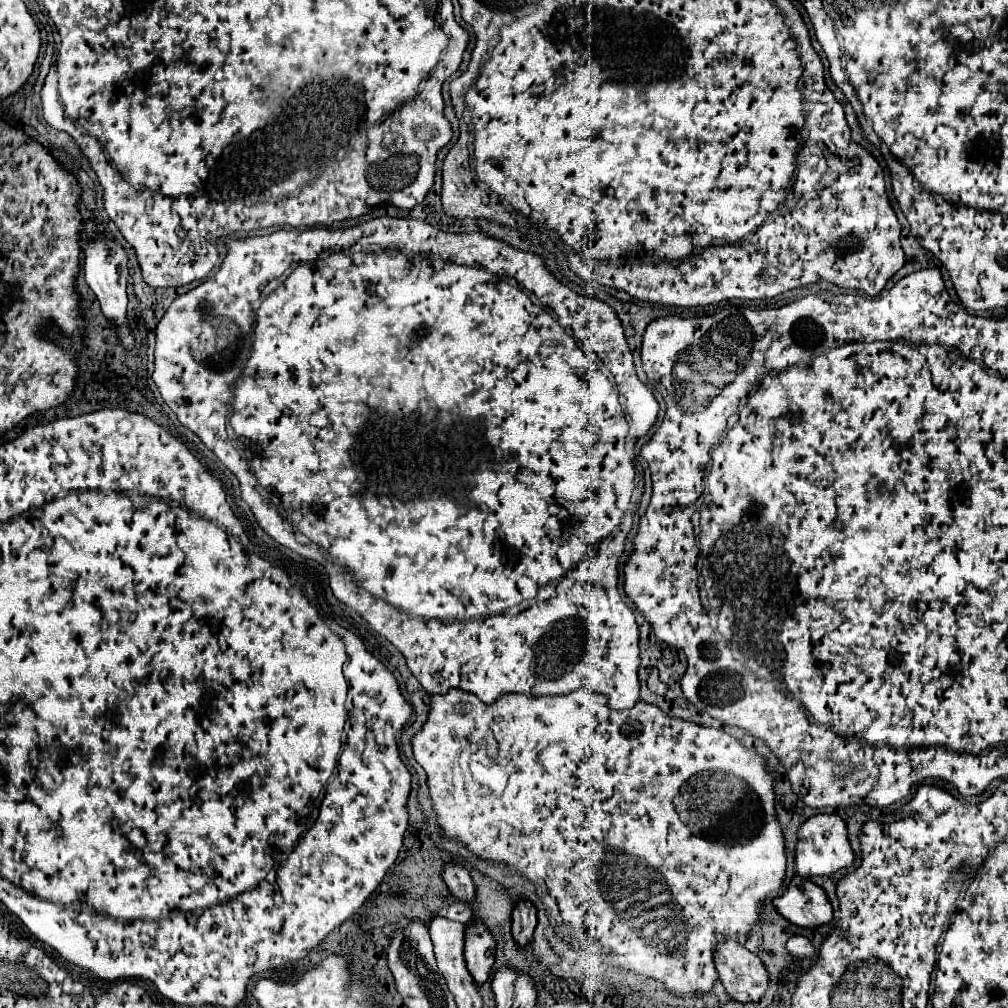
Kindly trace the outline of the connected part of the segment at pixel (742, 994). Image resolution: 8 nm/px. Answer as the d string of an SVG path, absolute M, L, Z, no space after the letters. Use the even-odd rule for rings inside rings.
M718 939L716 969L726 993L738 1003L760 1003L770 983L764 963L738 941Z

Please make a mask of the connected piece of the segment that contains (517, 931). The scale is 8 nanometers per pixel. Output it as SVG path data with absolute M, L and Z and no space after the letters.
M518 903L512 913L512 935L518 947L526 947L534 939L534 929L538 925L536 909L532 903Z

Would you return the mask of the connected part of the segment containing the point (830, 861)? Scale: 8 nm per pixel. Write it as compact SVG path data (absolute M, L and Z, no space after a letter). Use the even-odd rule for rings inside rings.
M820 813L810 817L798 831L798 845L796 845L796 871L800 877L812 877L812 875L834 875L836 871L852 867L856 861L854 849L848 839L848 827L846 821L832 813Z

